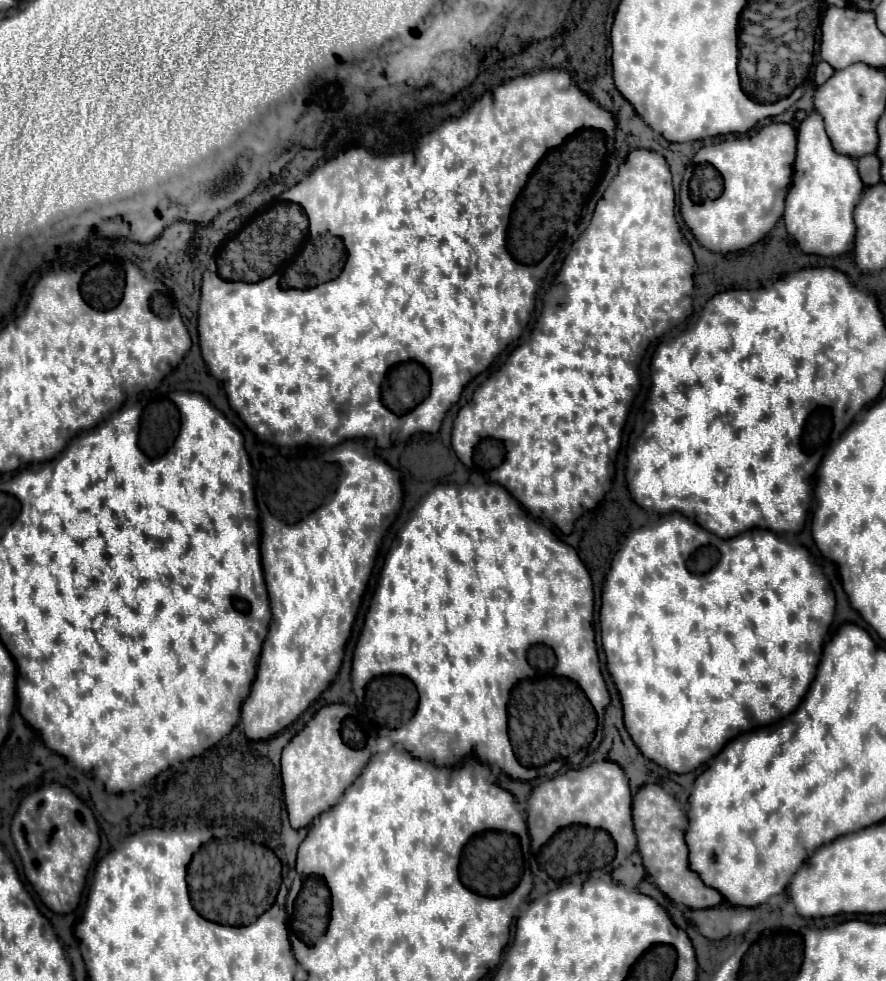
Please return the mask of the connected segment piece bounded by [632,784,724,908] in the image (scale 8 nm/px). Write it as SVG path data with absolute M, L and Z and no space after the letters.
M660 784L644 786L634 798L634 828L638 836L638 850L644 860L644 868L650 880L676 904L686 904L688 908L712 908L722 904L724 896L706 886L700 876L690 870L688 846L684 840L684 830L688 828L686 812L680 808L678 800L668 794Z

